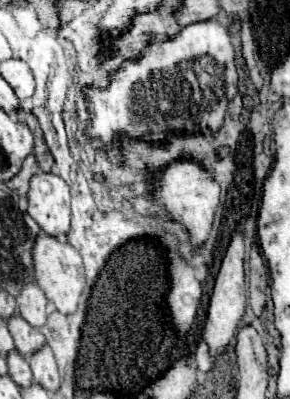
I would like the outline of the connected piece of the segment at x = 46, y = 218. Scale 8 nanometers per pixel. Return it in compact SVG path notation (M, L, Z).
M40 172L30 178L28 214L50 236L66 234L70 228L70 190L64 178Z

